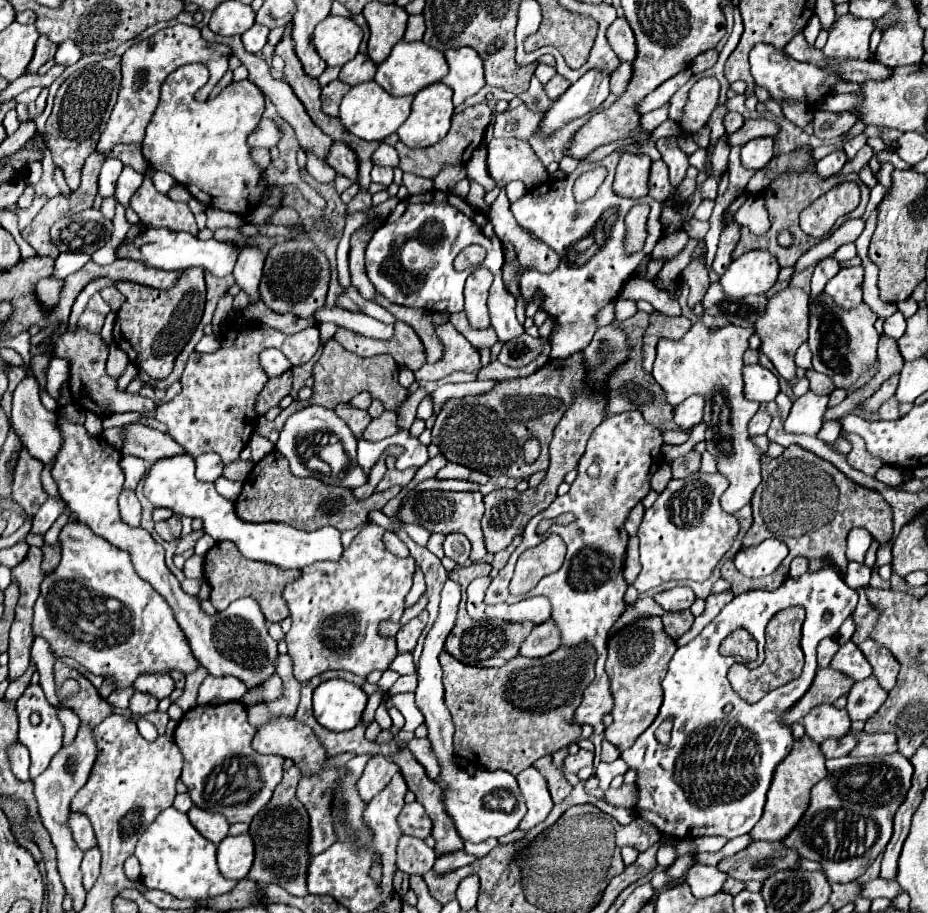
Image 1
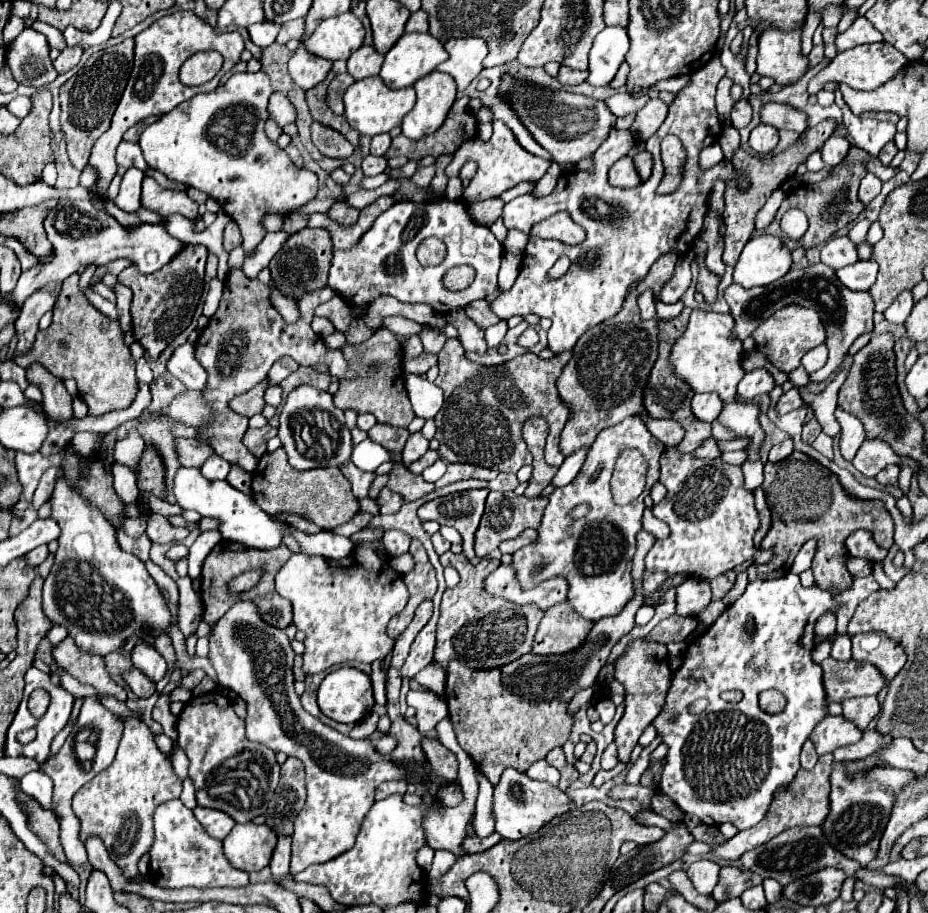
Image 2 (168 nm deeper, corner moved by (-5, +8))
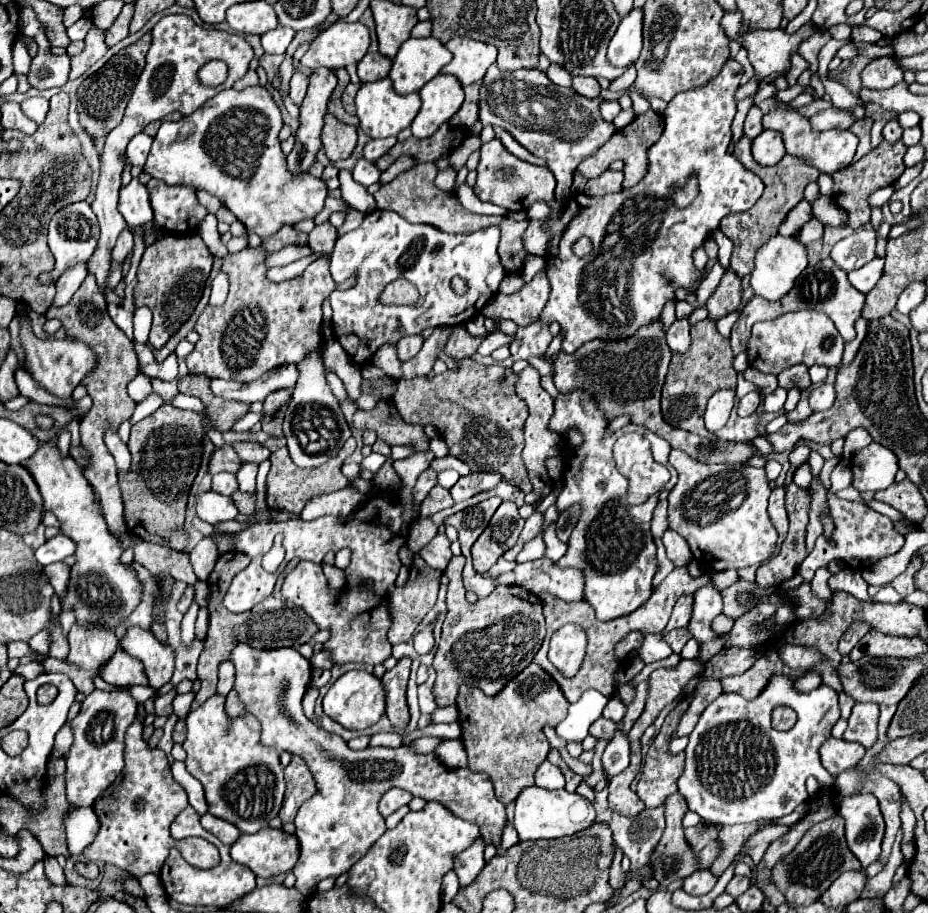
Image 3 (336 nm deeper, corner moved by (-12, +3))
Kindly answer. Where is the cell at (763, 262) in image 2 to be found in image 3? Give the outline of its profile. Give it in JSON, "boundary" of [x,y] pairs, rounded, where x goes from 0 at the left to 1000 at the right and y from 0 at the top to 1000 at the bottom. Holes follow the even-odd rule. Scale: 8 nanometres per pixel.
{"boundary":[[[834,257],[817,273],[817,277],[813,281],[813,297],[808,299],[808,312],[815,323],[819,323],[828,330],[836,330],[853,317],[858,303],[869,295],[869,290],[871,290],[869,288],[869,273],[860,262]]]}

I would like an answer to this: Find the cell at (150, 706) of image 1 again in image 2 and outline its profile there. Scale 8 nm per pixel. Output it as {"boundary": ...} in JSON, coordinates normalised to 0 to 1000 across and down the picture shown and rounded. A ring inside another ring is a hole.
{"boundary":[[[141,732],[141,734],[133,734],[130,736],[135,749],[145,758],[148,765],[161,765],[167,760],[167,747],[161,745],[152,734]]]}

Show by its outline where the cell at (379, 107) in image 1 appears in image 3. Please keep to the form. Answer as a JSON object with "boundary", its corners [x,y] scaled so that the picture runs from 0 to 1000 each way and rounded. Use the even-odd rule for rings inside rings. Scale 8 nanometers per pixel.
{"boundary":[[[409,87],[403,91],[390,91],[381,111],[384,111],[384,128],[388,130],[388,141],[401,152],[429,148],[433,141],[442,139],[442,135],[446,133],[446,128],[453,122],[453,104],[450,102],[435,104],[435,106],[429,104],[422,97],[420,87]]]}

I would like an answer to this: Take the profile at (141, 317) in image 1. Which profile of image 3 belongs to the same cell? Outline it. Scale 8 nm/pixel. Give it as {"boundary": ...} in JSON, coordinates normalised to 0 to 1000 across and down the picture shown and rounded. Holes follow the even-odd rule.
{"boundary":[[[179,257],[177,262],[157,271],[149,292],[149,310],[144,317],[144,336],[162,336],[166,343],[162,360],[162,378],[175,382],[181,371],[205,349],[209,343],[222,306],[228,295],[231,279],[224,275],[216,257]]]}

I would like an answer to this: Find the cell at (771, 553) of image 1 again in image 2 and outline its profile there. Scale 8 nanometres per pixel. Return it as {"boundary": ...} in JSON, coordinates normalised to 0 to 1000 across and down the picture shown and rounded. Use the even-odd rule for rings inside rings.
{"boundary":[[[719,491],[712,497],[712,524],[710,528],[719,535],[719,543],[704,556],[706,567],[714,570],[723,578],[723,587],[719,591],[708,591],[702,605],[697,607],[697,622],[708,627],[717,624],[719,629],[738,627],[740,631],[766,635],[803,613],[811,611],[814,616],[827,616],[833,605],[830,602],[816,602],[811,596],[811,587],[818,578],[818,565],[814,559],[814,545],[809,537],[801,535],[801,517],[798,510],[790,510],[773,504],[755,504],[747,497],[734,497],[730,491]]]}

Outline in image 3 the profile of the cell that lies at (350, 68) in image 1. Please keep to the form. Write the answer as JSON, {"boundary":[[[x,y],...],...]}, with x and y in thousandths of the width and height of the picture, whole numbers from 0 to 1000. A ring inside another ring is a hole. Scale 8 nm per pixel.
{"boundary":[[[394,58],[392,65],[386,69],[386,84],[390,91],[407,89],[418,84],[422,73],[422,65],[412,62],[409,58]]]}

